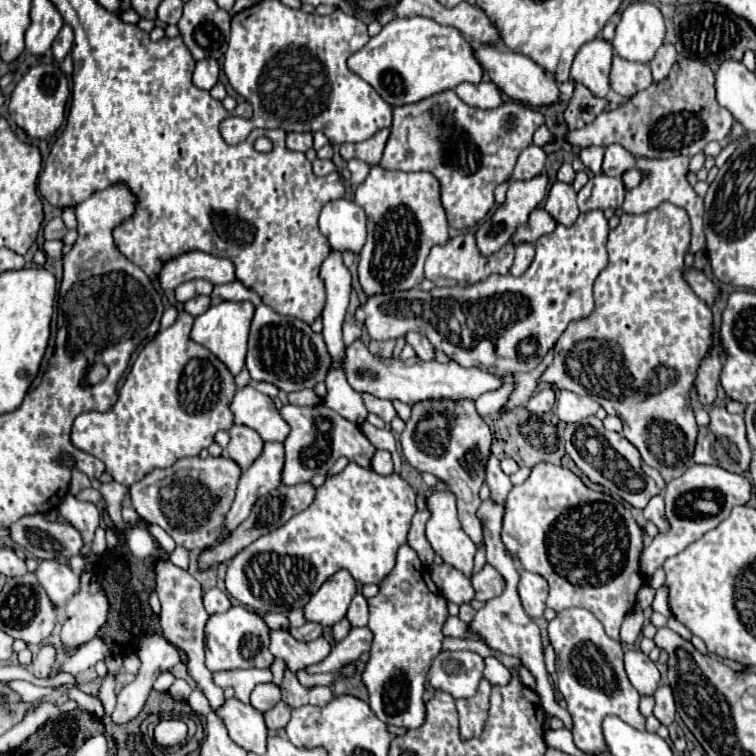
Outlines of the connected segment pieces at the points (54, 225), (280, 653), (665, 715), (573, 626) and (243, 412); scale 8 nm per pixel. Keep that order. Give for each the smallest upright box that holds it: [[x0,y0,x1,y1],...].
[[45,217,67,239],[271,631,331,675],[653,685,675,725],[549,609,645,755],[231,385,291,443]]

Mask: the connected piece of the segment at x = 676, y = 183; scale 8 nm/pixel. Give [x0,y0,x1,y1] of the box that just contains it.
[623,157,705,253]

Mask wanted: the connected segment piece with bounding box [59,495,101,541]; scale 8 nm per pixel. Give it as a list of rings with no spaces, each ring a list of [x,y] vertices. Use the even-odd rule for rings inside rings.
[[[67,495],[61,505],[59,505],[59,515],[71,523],[73,527],[77,527],[77,531],[81,531],[85,541],[93,539],[95,529],[99,527],[101,521],[101,513],[93,503],[85,503],[75,499],[73,495]]]

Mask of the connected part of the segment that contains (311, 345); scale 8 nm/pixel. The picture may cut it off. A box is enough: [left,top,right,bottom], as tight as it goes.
[247,303,329,393]

